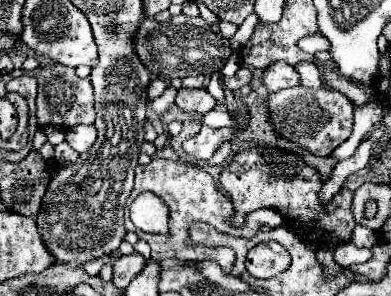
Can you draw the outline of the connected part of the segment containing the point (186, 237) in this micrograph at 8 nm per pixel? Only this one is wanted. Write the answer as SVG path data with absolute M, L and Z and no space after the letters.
M162 157L152 159L148 165L138 165L136 167L136 185L134 185L134 191L130 193L130 197L126 201L128 203L126 209L144 191L150 191L150 193L158 195L170 209L170 223L168 223L170 225L170 235L152 235L152 233L138 231L138 237L150 243L152 259L158 259L158 261L164 261L164 259L170 259L170 257L180 257L180 259L186 259L186 261L216 261L216 263L220 263L224 273L230 273L232 263L234 263L234 251L230 247L206 247L202 243L194 245L190 241L190 225L194 221L208 223L214 229L218 229L222 233L228 233L228 235L248 237L248 239L254 237L262 225L276 229L284 223L284 219L278 211L258 209L258 211L252 211L252 213L246 215L244 225L234 227L232 221L230 221L232 215L234 215L234 207L232 207L230 199L216 187L216 181L214 181L212 175L208 175L200 167L170 161L170 159L162 159Z

